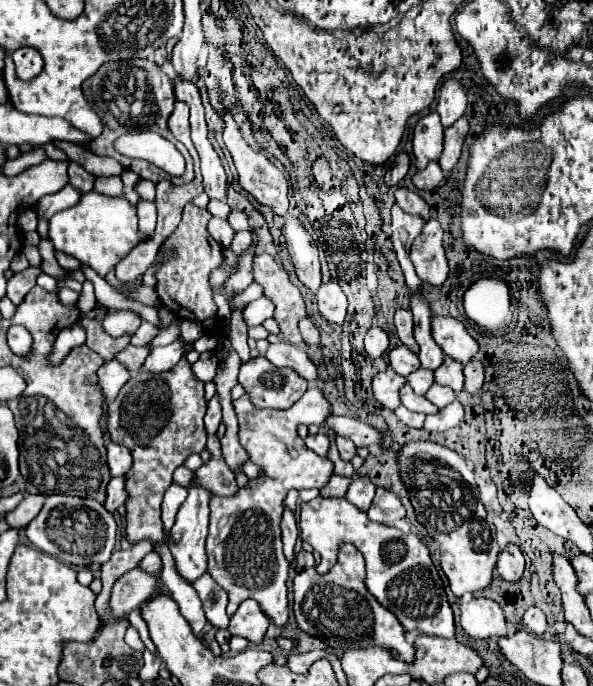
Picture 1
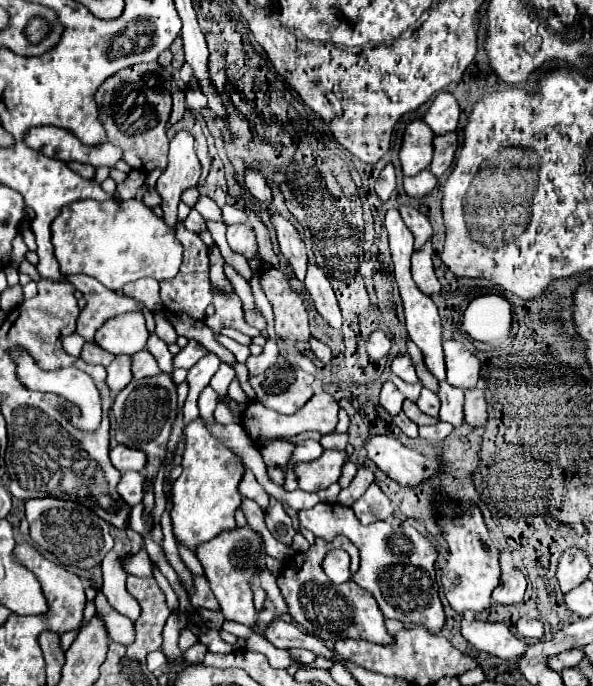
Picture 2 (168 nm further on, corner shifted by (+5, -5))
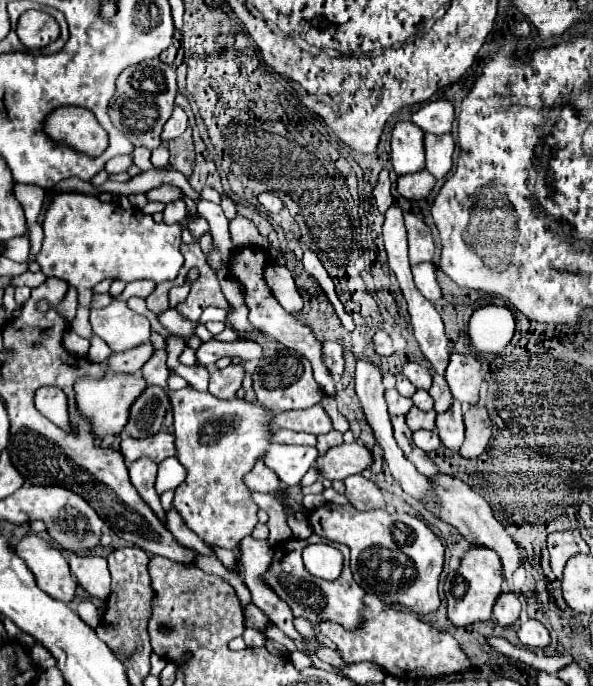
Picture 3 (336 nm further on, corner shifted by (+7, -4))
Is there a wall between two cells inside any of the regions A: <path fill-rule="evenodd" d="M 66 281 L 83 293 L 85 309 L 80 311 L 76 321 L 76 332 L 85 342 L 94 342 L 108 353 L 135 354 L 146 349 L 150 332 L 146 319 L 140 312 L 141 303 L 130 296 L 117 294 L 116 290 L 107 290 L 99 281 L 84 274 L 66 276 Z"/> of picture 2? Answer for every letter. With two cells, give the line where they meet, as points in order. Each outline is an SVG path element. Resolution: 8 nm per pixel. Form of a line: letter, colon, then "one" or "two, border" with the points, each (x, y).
A: two, border (139, 310), (125, 311), (110, 317), (94, 333), (94, 341)

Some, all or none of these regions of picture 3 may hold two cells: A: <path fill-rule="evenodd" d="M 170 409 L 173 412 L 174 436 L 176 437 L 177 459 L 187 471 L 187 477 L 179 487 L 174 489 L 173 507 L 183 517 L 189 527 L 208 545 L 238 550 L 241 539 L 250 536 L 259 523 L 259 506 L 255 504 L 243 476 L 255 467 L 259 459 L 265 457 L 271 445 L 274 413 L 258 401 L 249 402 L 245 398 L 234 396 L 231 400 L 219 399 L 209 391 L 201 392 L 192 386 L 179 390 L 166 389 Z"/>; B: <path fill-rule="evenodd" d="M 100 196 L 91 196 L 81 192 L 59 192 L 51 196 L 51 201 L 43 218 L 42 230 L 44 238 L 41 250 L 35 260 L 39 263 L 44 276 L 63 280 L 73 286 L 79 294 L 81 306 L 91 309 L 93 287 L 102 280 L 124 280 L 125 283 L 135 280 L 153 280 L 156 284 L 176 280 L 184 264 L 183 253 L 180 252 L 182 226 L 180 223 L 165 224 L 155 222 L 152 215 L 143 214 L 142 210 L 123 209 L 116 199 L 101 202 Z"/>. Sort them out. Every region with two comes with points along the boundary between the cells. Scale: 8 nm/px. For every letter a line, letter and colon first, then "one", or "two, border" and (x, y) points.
A: one
B: one

